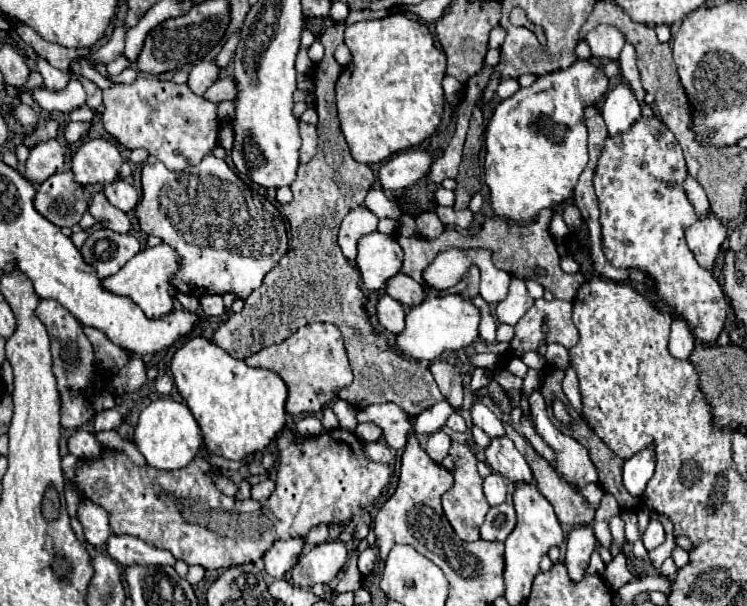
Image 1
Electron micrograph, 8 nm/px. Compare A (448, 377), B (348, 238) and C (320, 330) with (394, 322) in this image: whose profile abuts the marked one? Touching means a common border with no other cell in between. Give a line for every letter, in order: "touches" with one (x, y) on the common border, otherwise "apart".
A: apart
B: apart
C: apart

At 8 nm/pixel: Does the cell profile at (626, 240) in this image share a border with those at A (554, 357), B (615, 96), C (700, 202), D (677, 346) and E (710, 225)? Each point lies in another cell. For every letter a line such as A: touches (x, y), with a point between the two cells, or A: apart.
A: apart
B: touches (625, 132)
C: touches (688, 198)
D: touches (688, 326)
E: touches (690, 249)

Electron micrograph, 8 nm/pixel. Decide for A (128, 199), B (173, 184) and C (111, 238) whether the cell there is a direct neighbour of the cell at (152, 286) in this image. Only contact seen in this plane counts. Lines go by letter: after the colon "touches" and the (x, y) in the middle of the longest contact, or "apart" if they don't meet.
A: apart
B: touches (177, 258)
C: touches (124, 265)

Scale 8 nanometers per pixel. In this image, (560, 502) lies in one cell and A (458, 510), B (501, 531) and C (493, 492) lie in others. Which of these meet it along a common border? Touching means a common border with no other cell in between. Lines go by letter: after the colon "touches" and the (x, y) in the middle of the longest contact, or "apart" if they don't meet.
A: apart
B: apart
C: apart

